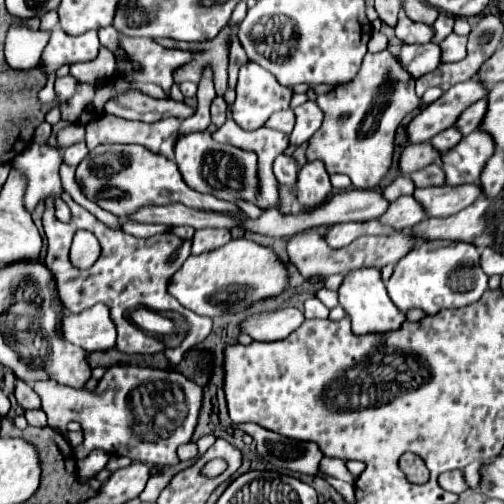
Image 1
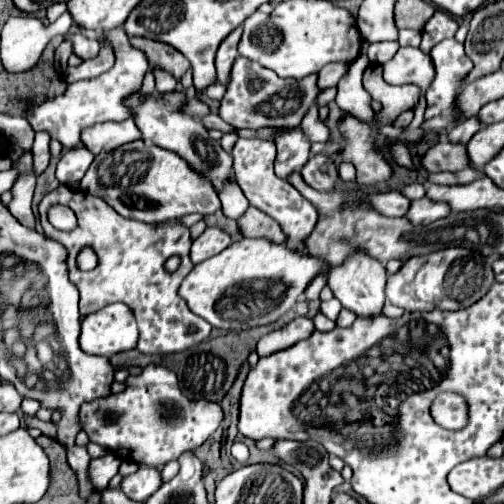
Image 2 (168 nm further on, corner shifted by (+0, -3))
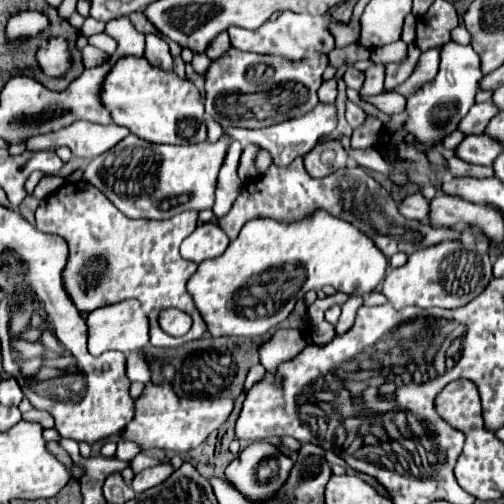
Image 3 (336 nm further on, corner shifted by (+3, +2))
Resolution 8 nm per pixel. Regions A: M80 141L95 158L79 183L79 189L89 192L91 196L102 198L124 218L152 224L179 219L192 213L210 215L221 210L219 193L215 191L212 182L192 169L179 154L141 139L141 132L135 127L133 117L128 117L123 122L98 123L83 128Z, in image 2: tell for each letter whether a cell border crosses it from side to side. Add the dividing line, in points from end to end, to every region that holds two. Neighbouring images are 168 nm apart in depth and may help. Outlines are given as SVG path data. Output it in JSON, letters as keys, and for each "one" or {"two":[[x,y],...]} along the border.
{"A":{"two":[[140,139],[133,139],[108,151],[103,150],[95,157]]}}

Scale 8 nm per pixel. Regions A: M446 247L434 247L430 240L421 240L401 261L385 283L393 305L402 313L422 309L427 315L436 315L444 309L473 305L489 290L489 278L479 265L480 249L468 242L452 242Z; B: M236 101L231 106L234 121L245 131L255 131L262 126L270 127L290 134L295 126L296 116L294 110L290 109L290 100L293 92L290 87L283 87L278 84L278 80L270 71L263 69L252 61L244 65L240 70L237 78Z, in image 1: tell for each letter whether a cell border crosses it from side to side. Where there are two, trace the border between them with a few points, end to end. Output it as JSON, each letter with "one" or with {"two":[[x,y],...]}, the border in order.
{"A":"one","B":{"two":[[289,108],[274,112],[265,121],[265,125]]}}

